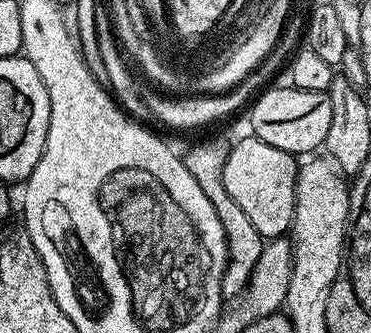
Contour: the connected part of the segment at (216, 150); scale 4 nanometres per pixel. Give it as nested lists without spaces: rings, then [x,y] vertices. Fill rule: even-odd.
[[[205,140],[202,144],[197,144],[189,153],[184,153],[183,159],[187,170],[195,174],[195,182],[203,186],[203,194],[211,198],[211,206],[215,206],[215,214],[219,214],[219,222],[223,222],[223,230],[227,238],[229,247],[229,261],[223,274],[221,291],[226,297],[237,298],[241,296],[249,284],[252,271],[255,270],[255,264],[259,261],[260,252],[263,247],[263,237],[255,226],[251,226],[247,214],[243,214],[243,209],[227,194],[227,186],[223,186],[223,166],[229,157],[230,145],[224,144],[221,140]]]

